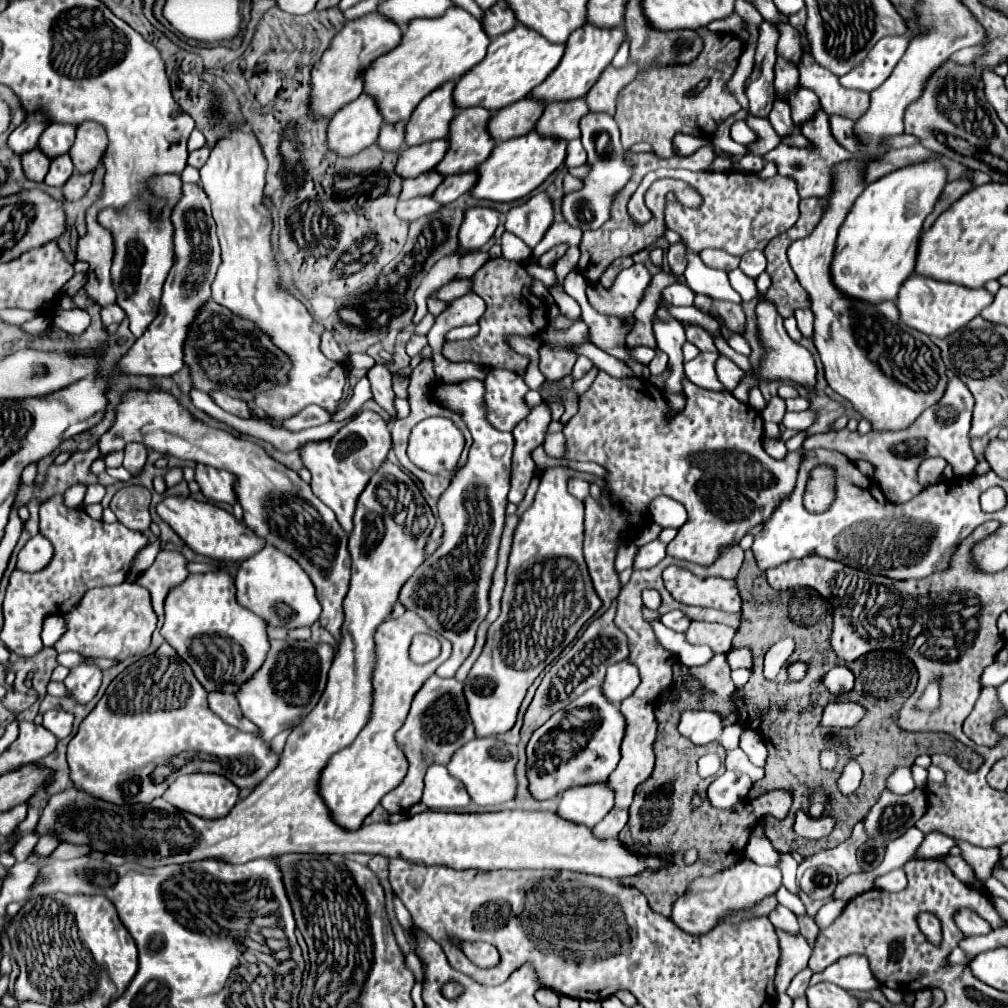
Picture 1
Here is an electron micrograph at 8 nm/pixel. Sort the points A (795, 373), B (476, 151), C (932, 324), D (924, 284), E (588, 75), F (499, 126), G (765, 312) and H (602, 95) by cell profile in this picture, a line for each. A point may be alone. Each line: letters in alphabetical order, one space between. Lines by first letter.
A G
B
C D
E
F
H

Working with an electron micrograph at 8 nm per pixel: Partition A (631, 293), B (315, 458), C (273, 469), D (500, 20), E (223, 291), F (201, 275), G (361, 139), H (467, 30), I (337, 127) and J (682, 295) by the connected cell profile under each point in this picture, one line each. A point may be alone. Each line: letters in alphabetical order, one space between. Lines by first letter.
A
B
C
D
E
F
G I
H
J

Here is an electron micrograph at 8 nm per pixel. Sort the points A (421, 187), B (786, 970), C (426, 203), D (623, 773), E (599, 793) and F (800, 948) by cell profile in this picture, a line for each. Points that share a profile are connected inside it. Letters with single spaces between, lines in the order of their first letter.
A
B F
C
D
E

